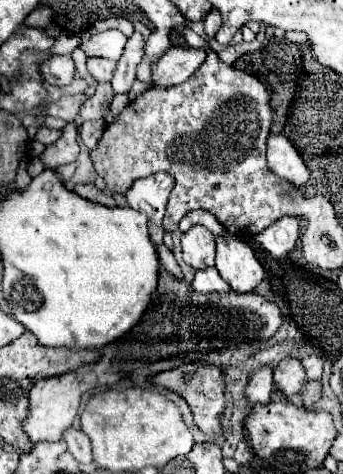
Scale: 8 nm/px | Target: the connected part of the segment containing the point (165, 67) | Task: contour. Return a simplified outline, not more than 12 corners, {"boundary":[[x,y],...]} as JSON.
{"boundary":[[170,49],[152,68],[152,84],[186,81],[206,51]]}

